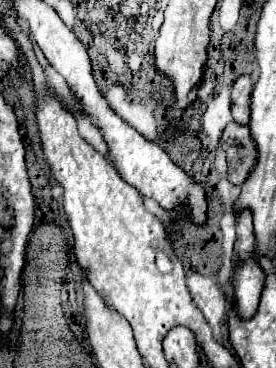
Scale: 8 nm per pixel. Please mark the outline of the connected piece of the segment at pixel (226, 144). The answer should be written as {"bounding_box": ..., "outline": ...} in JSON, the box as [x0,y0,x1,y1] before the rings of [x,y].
{"bounding_box":[219,122,255,186],"outline":[[[231,122],[219,140],[219,146],[227,154],[227,180],[235,186],[241,186],[247,172],[251,172],[251,164],[255,164],[255,144],[251,144],[251,136],[247,132],[249,126],[239,126]]]}

